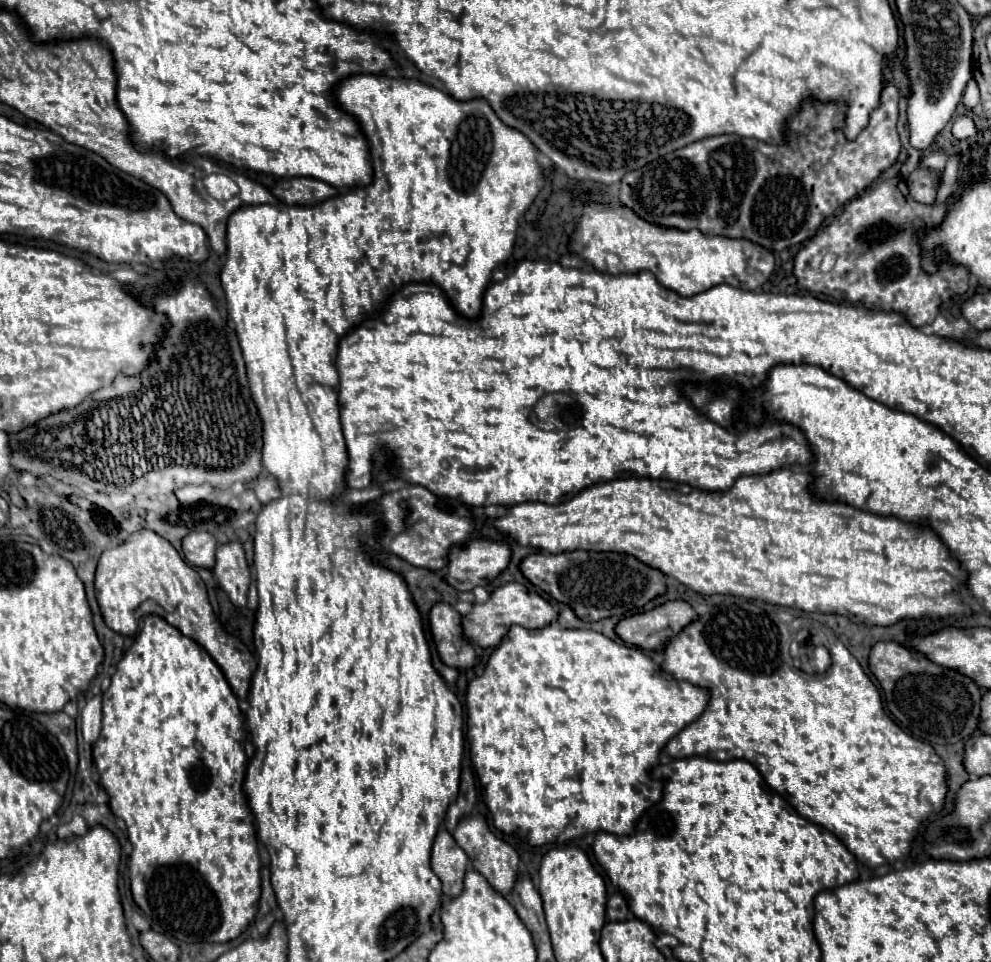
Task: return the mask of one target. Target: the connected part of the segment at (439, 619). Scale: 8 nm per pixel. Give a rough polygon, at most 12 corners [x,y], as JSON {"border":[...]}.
{"border":[[434,605],[430,625],[440,659],[468,669],[480,663],[464,637],[462,615]]}

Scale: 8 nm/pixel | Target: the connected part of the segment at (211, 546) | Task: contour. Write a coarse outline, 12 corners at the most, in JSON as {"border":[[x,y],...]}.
{"border":[[206,531],[184,537],[182,551],[196,567],[214,567],[216,539]]}

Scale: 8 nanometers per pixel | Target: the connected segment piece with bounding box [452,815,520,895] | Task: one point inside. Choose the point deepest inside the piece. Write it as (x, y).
(495, 859)

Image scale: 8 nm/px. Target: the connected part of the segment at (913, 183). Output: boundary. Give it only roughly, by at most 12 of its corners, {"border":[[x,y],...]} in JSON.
{"border":[[930,171],[908,177],[914,201],[932,205],[938,183]]}

